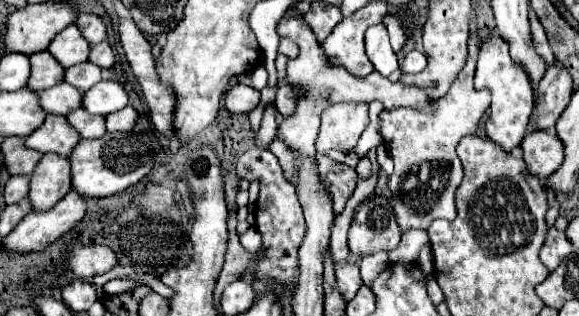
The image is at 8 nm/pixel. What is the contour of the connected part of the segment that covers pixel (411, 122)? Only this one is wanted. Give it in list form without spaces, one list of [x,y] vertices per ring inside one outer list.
[[[471,33],[469,57],[443,99],[437,99],[429,109],[395,109],[381,113],[381,135],[395,161],[395,171],[389,177],[391,205],[397,223],[403,231],[427,229],[435,219],[455,219],[455,189],[463,179],[463,165],[457,157],[461,137],[477,131],[477,125],[489,109],[491,97],[487,89],[475,91],[473,75],[481,39]]]

